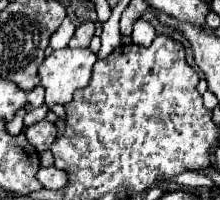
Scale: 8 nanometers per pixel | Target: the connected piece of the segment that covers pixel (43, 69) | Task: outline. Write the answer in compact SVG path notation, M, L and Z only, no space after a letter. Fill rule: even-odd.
M90 48L54 50L38 70L40 84L46 88L46 104L52 108L54 104L70 102L78 88L90 84L96 60L98 58Z

